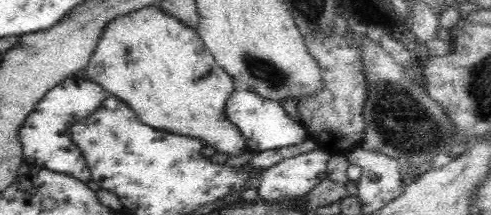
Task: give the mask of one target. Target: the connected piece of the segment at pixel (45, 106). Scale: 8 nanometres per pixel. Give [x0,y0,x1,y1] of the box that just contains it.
[19,70,107,182]

